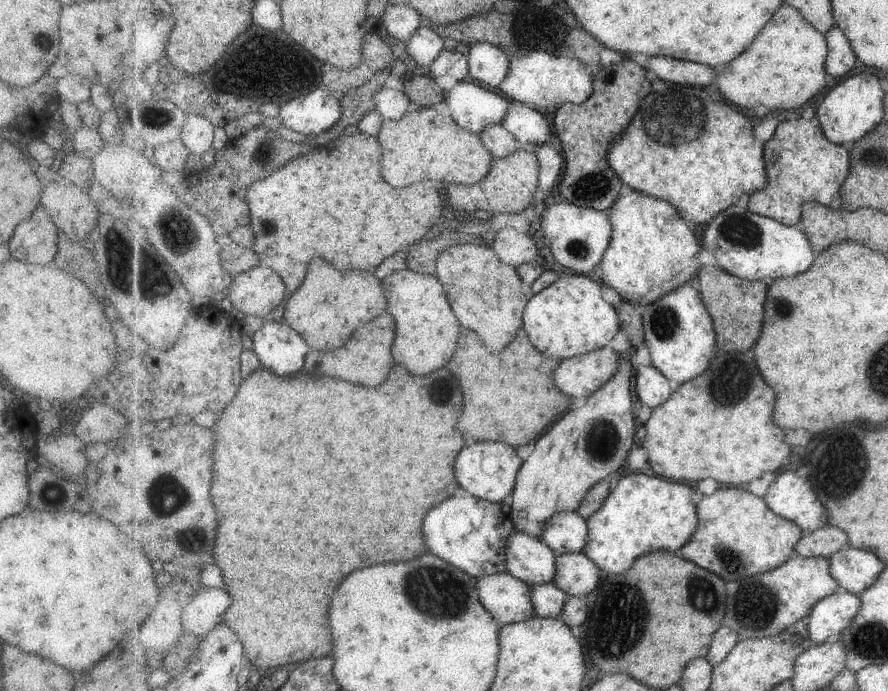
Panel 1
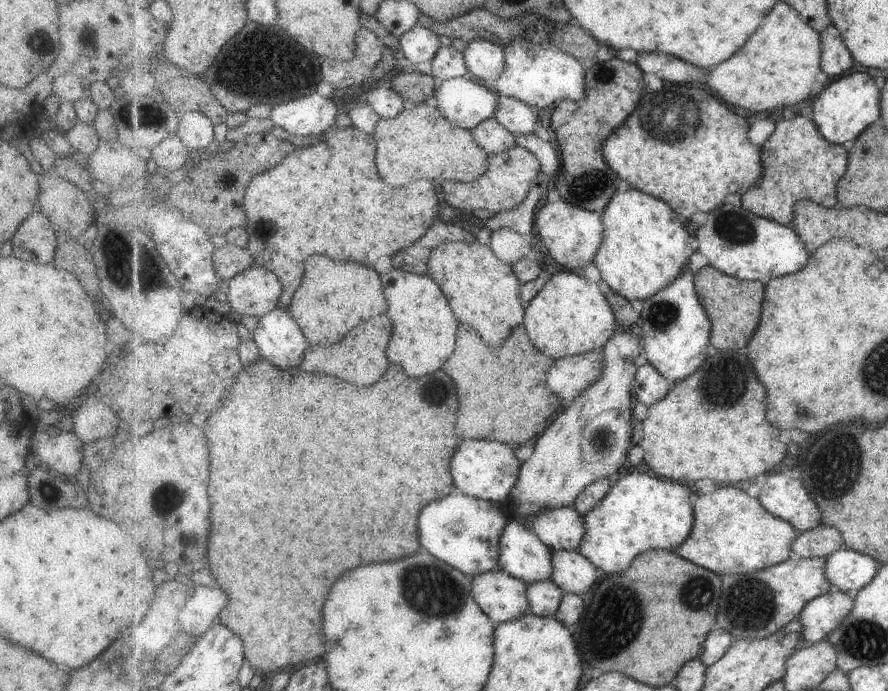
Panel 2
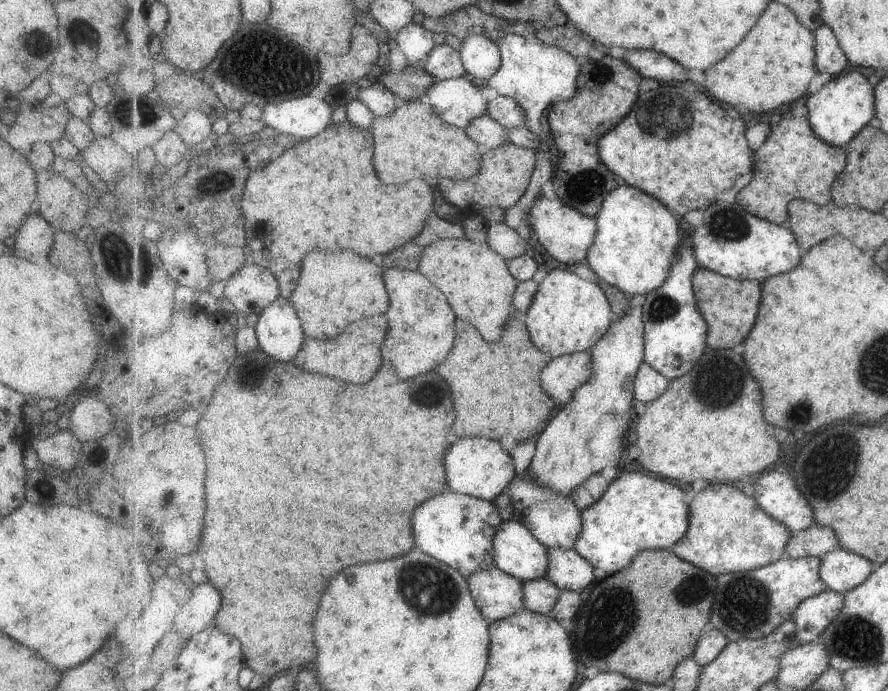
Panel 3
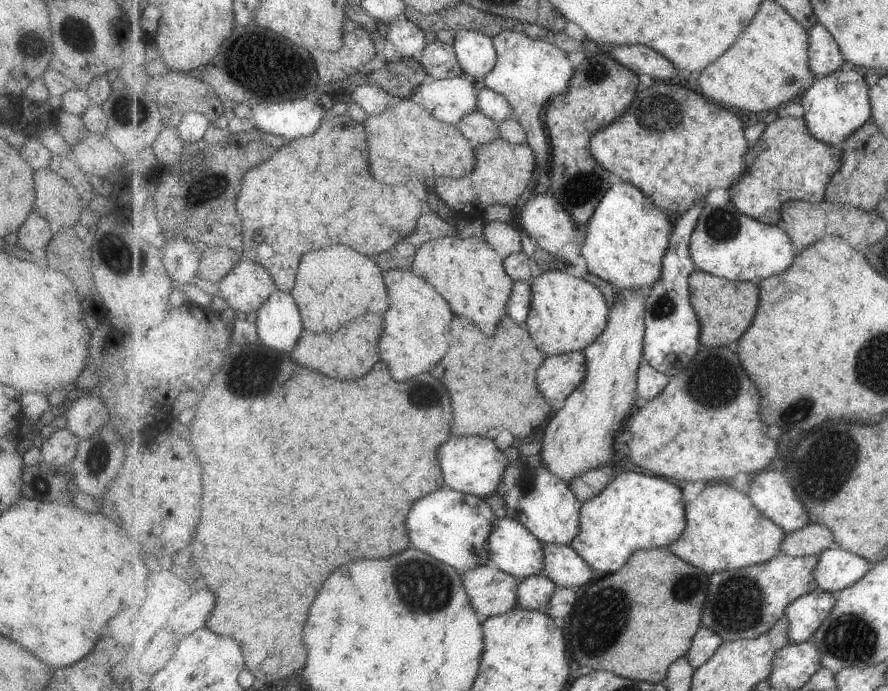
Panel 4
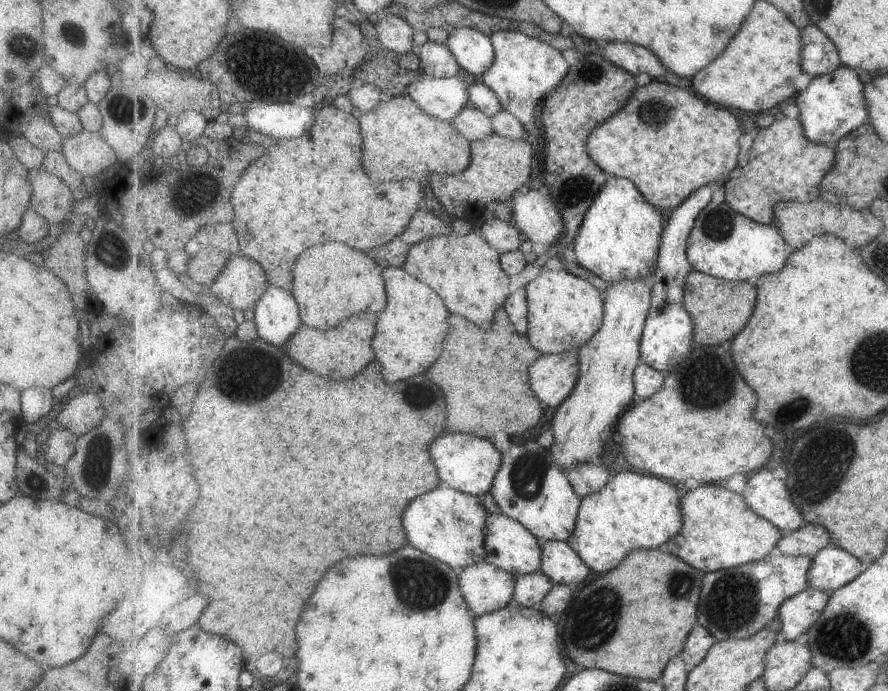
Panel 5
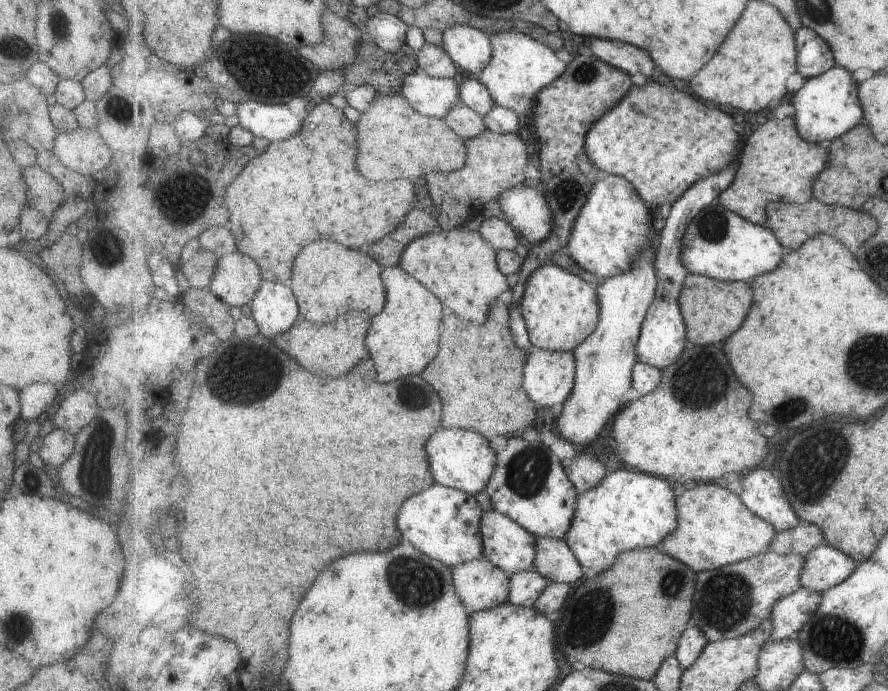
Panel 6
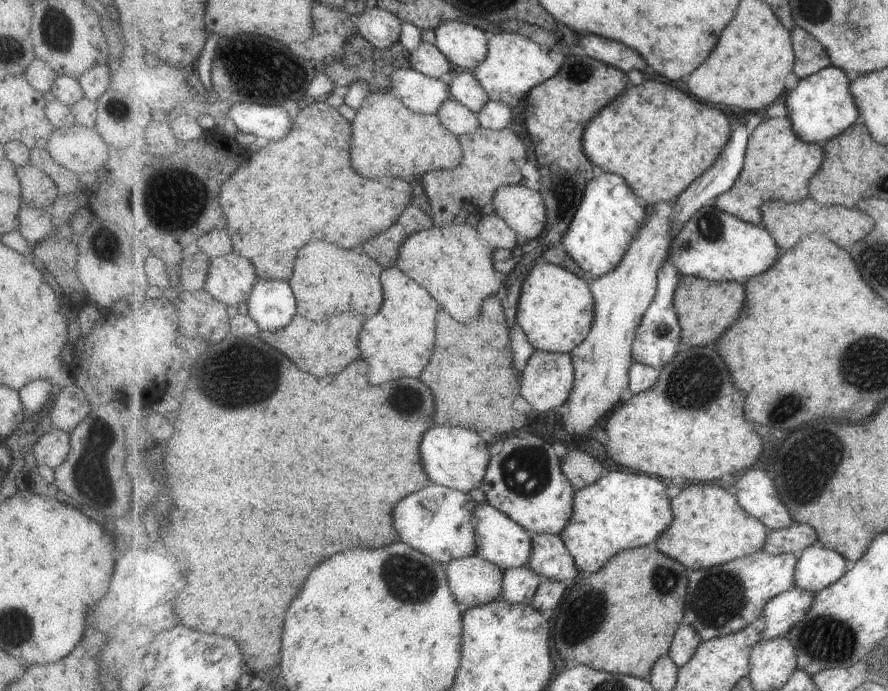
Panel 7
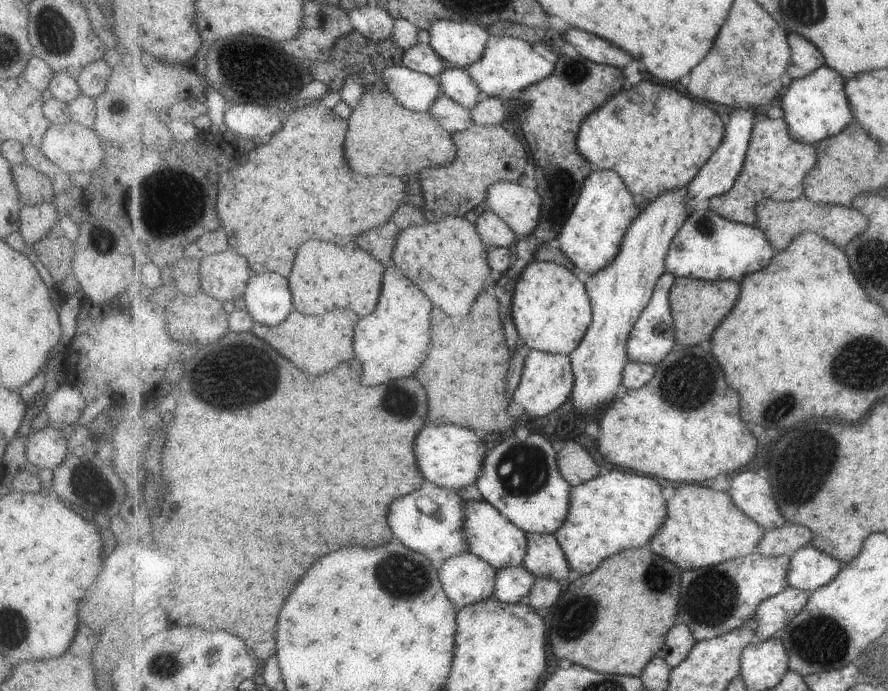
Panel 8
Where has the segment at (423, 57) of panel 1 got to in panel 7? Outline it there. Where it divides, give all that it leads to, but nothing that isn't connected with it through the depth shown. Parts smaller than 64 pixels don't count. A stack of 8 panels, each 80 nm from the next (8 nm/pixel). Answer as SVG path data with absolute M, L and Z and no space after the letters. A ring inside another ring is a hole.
M379 6L368 8L357 19L361 34L380 49L398 43L402 33L402 20Z

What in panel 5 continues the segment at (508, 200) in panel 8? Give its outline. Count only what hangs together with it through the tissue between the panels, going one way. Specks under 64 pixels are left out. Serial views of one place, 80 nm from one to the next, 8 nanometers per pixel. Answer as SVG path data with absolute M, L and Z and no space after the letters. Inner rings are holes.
M526 190L514 195L509 201L512 222L531 242L556 245L566 234L566 226L558 204L546 190Z

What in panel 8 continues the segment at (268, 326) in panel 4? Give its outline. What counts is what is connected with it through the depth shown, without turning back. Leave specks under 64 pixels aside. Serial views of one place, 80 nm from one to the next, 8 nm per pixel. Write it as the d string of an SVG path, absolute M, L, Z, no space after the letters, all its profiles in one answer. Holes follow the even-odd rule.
M254 274L244 300L256 322L270 327L279 326L296 310L289 280L279 274Z

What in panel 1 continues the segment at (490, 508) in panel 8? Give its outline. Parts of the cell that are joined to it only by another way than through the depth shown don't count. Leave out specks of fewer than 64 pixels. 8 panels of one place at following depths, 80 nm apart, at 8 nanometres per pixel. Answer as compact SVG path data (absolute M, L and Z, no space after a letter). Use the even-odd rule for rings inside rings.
M515 530L508 541L508 572L531 584L553 583L558 574L558 555L541 538Z

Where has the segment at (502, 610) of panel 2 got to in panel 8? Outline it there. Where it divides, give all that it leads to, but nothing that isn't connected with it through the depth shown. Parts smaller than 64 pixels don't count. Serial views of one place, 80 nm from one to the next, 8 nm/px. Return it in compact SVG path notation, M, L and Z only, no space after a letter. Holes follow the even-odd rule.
M467 552L451 557L439 566L447 596L459 609L494 598L498 568L490 562Z

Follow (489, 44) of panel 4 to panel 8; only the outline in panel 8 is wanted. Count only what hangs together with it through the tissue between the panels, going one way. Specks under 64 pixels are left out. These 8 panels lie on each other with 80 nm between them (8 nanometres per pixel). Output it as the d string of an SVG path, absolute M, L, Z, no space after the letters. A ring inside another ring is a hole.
M436 20L429 30L430 45L445 59L462 69L482 59L490 35L481 26L457 20Z

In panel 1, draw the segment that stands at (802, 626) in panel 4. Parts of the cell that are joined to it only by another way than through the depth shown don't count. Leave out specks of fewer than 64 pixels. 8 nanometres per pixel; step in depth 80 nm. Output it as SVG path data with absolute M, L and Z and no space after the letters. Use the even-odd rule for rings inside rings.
M845 590L820 600L808 616L811 640L818 645L839 638L861 610L860 596Z

